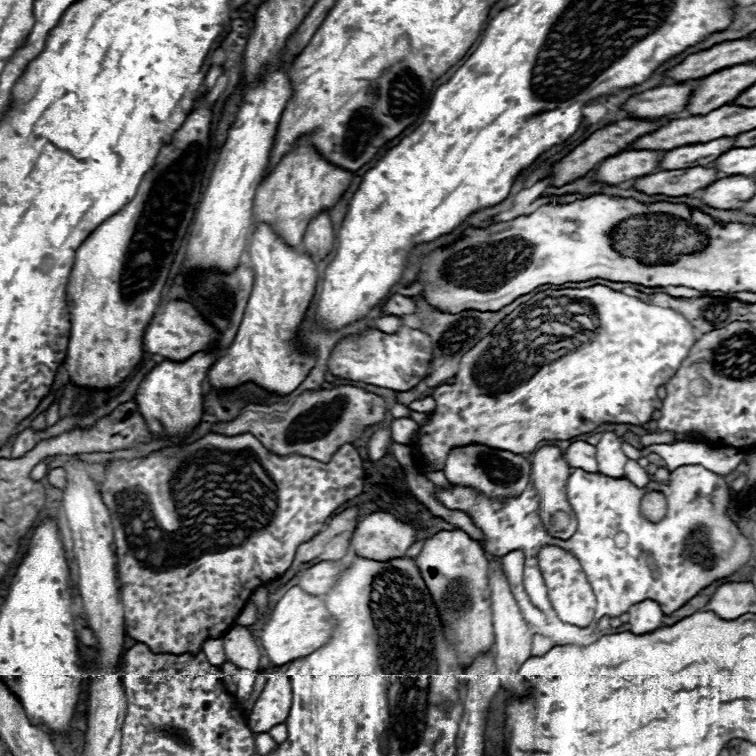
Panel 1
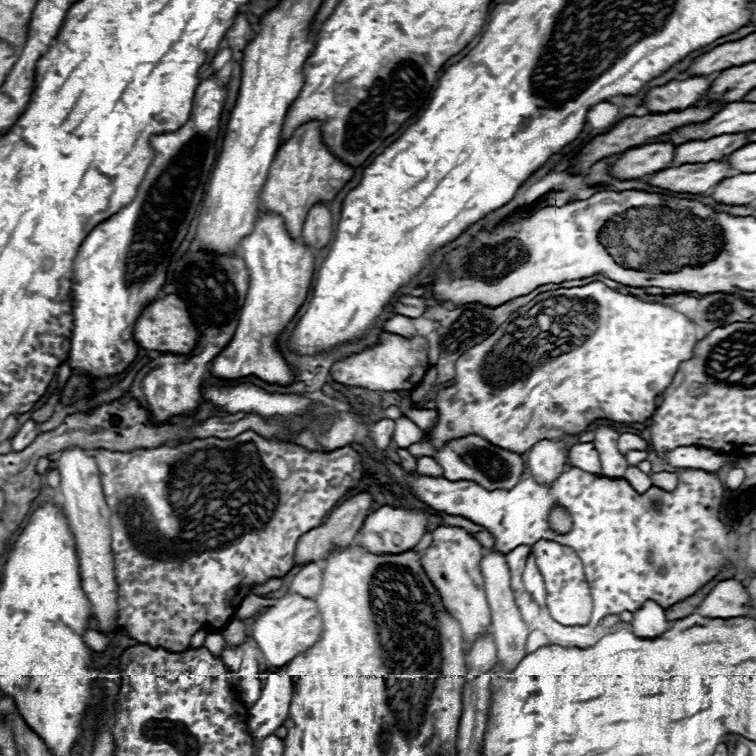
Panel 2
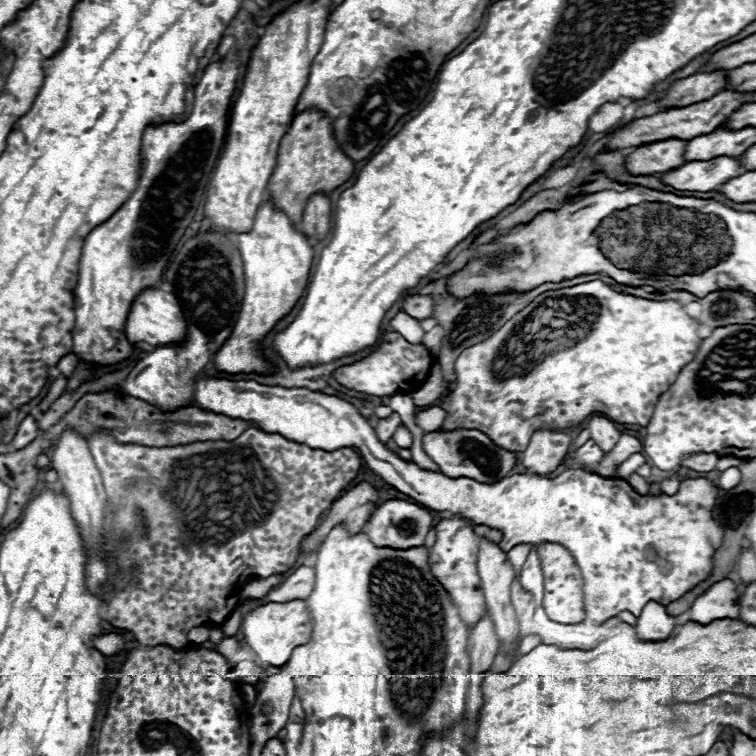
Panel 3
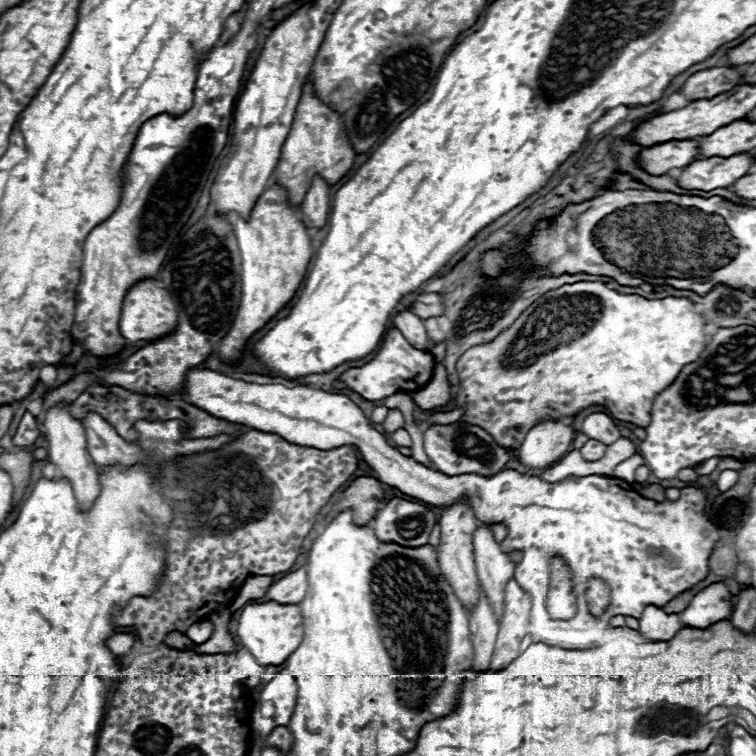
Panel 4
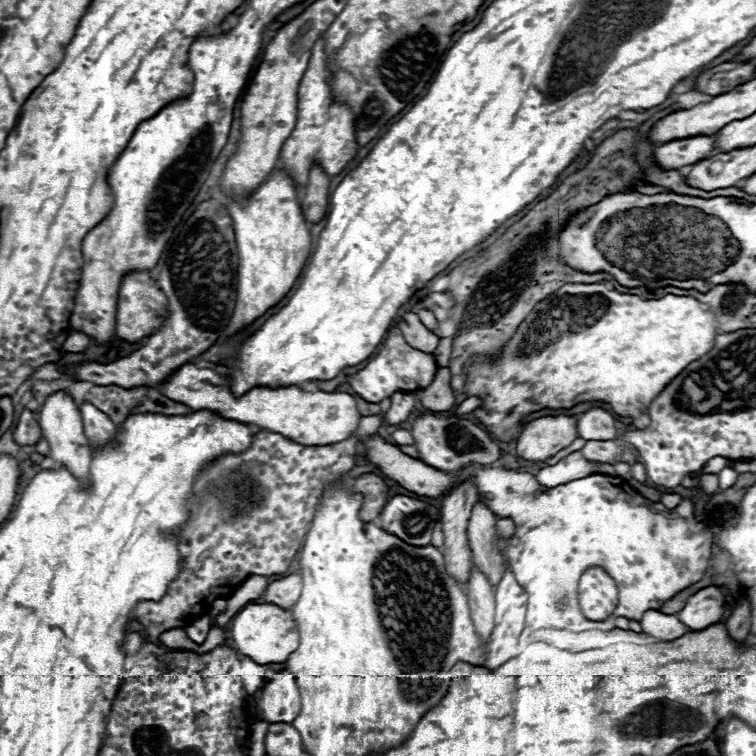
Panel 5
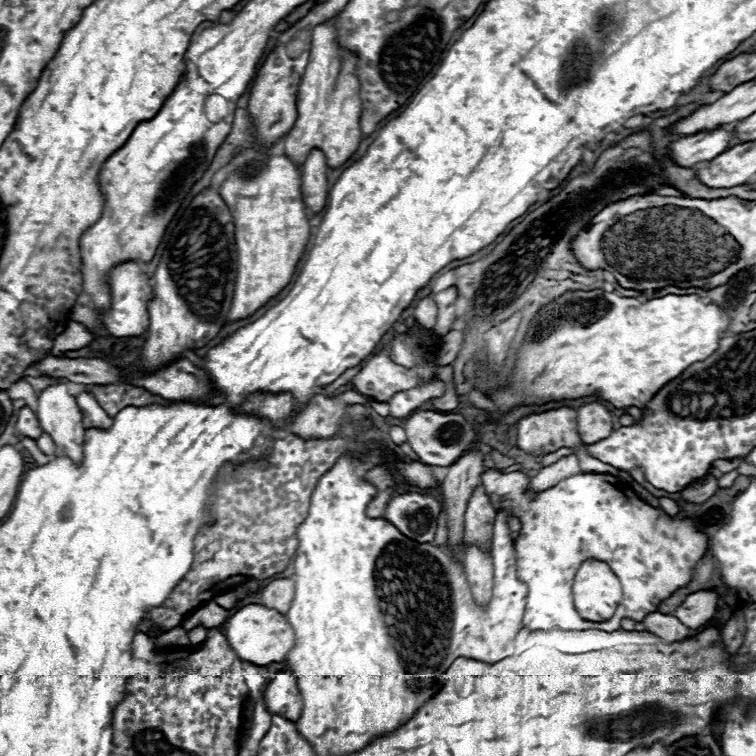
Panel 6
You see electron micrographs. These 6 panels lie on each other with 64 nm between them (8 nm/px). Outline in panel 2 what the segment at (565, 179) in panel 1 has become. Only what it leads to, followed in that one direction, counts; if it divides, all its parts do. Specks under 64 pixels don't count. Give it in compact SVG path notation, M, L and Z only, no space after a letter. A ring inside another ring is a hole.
M720 104L720 106L690 106L686 110L680 110L680 112L668 112L668 114L648 114L648 116L642 116L642 118L636 118L636 116L628 116L628 118L622 118L614 128L610 128L608 132L604 134L598 134L594 136L572 160L570 160L570 168L574 168L574 174L584 174L594 162L606 158L606 156L614 156L614 154L620 154L620 152L626 152L628 148L634 148L634 146L640 146L644 144L648 138L656 138L656 136L662 136L662 134L668 134L670 130L674 130L676 126L684 126L684 124L694 124L694 122L704 122L708 120L712 114L716 114L718 110L722 110L726 104Z

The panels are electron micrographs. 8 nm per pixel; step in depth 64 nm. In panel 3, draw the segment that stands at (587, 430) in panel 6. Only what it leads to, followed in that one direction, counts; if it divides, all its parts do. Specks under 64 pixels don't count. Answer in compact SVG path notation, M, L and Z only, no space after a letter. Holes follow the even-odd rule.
M594 416L586 424L586 428L590 430L592 439L596 441L596 444L604 453L611 451L620 438L620 430L608 418L604 418L604 416Z

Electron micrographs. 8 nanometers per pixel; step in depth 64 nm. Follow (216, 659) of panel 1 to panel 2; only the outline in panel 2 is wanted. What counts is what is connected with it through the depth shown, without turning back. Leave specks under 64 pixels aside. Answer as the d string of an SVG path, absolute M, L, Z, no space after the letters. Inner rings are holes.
M212 632L206 636L206 642L204 642L204 648L212 652L212 656L220 656L220 650L224 648L224 636L218 634L218 632Z

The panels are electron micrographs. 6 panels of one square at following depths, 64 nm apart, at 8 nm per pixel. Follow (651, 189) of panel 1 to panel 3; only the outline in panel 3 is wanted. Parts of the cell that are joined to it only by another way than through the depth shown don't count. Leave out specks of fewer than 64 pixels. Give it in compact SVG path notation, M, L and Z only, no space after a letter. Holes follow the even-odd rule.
M720 156L704 162L686 162L666 174L658 174L658 178L676 190L690 190L690 192L710 192L716 186L728 182L742 174L742 168L736 158Z

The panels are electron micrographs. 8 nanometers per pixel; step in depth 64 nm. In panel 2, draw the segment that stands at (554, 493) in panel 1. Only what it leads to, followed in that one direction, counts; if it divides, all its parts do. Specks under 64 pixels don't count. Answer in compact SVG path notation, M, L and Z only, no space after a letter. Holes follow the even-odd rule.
M540 440L526 452L526 466L538 484L550 486L566 470L566 452L562 440ZM560 506L552 508L552 512L548 514L548 524L554 532L560 532L560 534L566 534L572 530L572 518L568 516L568 510Z

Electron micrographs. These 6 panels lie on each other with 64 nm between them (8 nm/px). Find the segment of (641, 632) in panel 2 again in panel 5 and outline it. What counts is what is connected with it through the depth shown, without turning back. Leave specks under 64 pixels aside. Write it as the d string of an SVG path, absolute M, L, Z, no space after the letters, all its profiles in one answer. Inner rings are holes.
M648 610L644 612L644 616L640 618L642 624L642 632L648 636L654 636L658 640L670 642L680 638L688 628L678 620L676 614L662 614L658 610Z

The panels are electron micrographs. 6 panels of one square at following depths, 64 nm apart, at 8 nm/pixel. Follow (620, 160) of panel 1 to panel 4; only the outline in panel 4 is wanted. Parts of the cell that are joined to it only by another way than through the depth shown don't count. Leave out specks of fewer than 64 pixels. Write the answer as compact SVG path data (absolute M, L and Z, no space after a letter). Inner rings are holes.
M668 140L642 148L638 154L638 164L648 174L666 174L670 168L688 166L696 158L696 140Z

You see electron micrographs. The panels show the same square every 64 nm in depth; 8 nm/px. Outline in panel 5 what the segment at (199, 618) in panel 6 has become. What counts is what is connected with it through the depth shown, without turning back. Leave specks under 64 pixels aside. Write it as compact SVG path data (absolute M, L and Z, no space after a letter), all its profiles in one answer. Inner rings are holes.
M249 576L227 599L227 609L223 614L219 614L214 619L211 619L212 625L225 627L230 619L240 611L247 603L261 596L261 579L254 576Z

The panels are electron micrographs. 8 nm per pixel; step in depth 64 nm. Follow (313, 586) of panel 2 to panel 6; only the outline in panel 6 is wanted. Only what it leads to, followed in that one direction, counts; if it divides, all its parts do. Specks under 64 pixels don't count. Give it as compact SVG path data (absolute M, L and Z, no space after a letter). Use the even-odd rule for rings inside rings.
M282 578L282 580L274 580L268 586L264 586L260 590L260 598L262 598L264 606L286 614L292 606L294 590L296 590L294 578Z

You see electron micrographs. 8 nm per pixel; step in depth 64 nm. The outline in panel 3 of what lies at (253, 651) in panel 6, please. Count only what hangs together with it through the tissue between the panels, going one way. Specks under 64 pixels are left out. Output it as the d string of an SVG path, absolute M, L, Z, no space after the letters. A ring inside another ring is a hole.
M288 600L288 602L270 602L266 606L258 606L246 614L242 620L242 634L250 648L256 652L258 660L266 666L284 666L292 652L308 644L312 638L312 616L304 600Z

